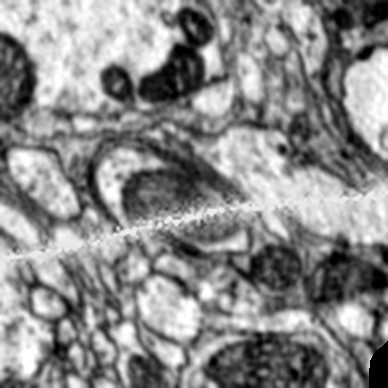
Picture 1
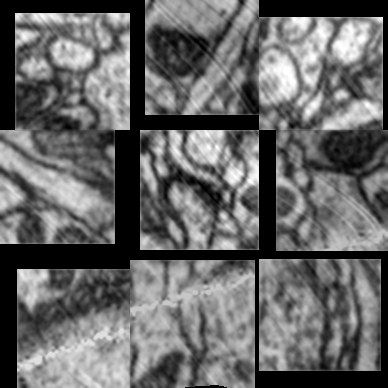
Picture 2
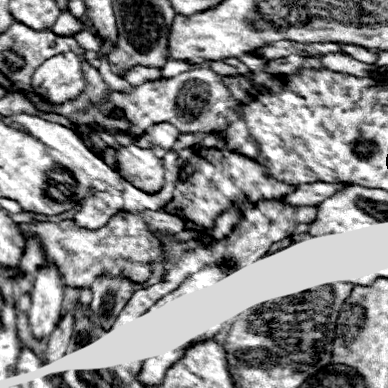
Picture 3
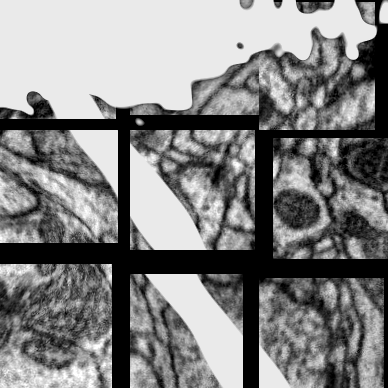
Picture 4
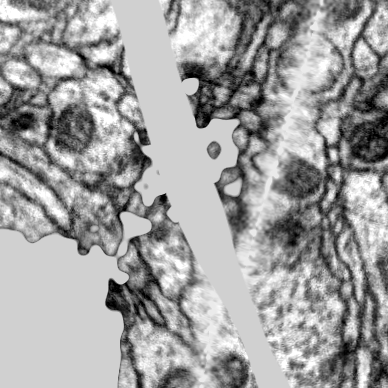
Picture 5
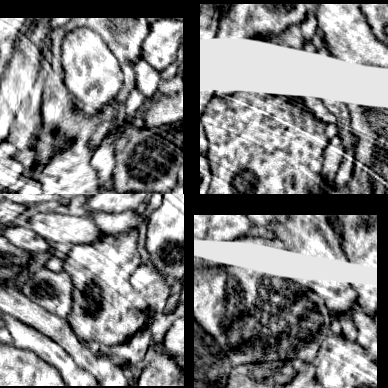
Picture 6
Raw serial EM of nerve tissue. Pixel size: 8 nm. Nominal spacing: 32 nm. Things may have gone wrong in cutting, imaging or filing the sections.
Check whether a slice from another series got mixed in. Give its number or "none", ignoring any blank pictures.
1

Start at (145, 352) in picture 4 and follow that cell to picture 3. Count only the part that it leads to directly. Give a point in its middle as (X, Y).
(307, 215)

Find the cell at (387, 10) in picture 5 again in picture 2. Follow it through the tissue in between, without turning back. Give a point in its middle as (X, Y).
(349, 46)

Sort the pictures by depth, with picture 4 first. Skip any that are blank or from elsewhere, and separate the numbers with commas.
4, 2, 3, 6, 5

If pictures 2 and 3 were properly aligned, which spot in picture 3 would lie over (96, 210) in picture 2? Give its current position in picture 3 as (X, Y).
(227, 268)

